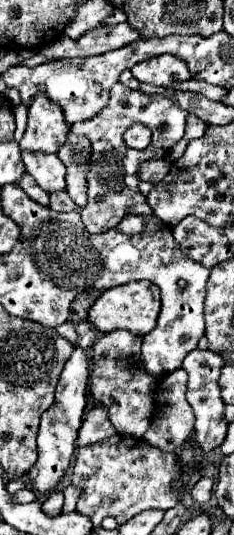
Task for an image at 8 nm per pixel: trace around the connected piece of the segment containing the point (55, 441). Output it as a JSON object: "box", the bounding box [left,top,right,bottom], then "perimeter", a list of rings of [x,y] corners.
{"box":[27,349,89,497],"perimeter":[[[75,349],[59,377],[59,383],[55,389],[55,403],[41,417],[39,435],[37,435],[39,459],[37,459],[35,467],[31,467],[27,473],[27,479],[33,483],[31,485],[33,491],[37,491],[41,497],[57,489],[59,481],[63,479],[63,475],[71,463],[71,457],[75,451],[77,427],[81,427],[83,409],[87,405],[87,381],[89,381],[89,357],[85,355],[83,349]]]}

